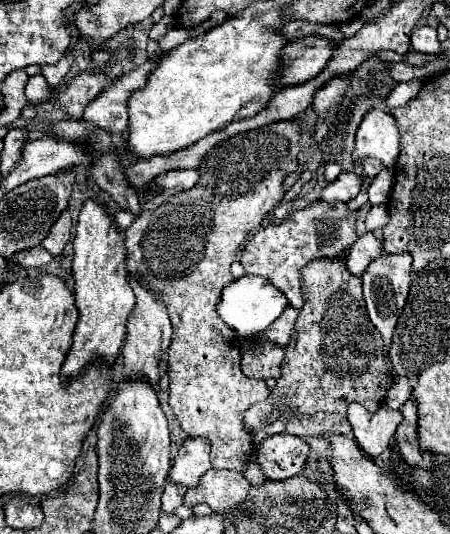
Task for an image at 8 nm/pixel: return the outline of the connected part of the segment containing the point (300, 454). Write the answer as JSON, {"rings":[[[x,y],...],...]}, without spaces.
{"rings":[[[273,434],[257,450],[257,464],[269,480],[287,480],[303,472],[309,446],[291,434]]]}

